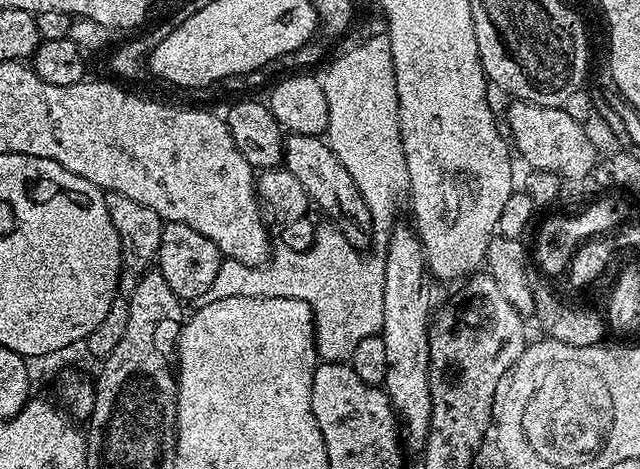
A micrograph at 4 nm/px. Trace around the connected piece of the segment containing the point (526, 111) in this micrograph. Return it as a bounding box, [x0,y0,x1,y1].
[509,100,599,181]

